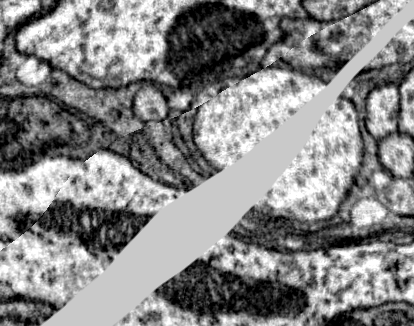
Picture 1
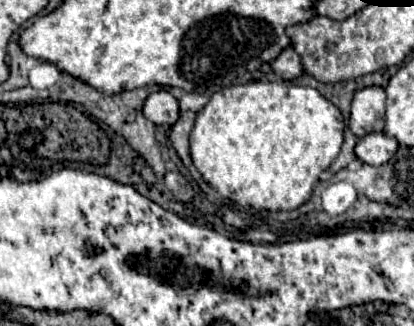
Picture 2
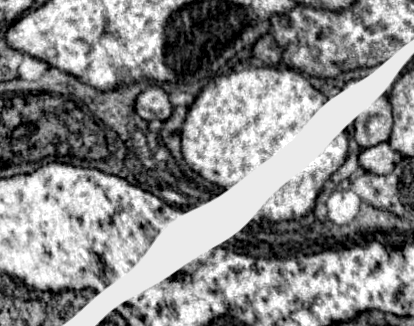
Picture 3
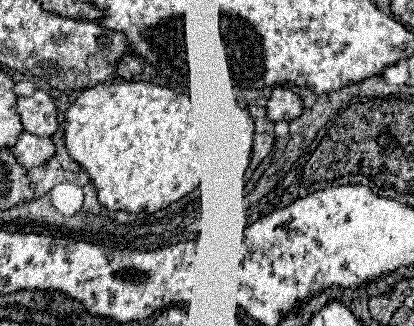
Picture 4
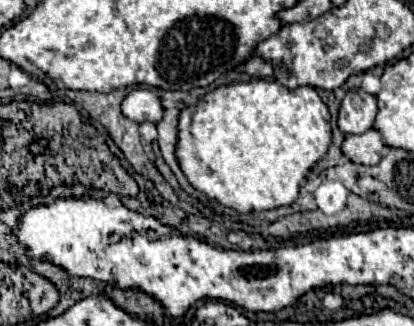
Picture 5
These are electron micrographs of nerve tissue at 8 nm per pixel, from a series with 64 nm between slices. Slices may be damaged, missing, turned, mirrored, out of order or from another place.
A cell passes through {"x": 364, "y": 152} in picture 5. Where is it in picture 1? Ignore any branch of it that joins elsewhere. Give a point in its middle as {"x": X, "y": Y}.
{"x": 399, "y": 156}

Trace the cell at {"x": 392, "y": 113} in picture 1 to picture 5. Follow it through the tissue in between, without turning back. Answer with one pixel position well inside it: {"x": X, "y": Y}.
{"x": 357, "y": 115}

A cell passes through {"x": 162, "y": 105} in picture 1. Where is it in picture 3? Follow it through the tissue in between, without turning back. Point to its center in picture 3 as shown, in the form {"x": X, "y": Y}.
{"x": 154, "y": 104}

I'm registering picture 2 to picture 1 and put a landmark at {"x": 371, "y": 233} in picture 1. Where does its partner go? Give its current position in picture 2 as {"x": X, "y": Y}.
{"x": 348, "y": 222}

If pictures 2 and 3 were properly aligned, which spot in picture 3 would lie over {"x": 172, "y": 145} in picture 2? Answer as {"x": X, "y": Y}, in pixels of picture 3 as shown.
{"x": 167, "y": 139}

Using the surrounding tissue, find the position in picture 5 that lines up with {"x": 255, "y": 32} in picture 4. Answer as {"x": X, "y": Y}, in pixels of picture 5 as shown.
{"x": 172, "y": 33}

